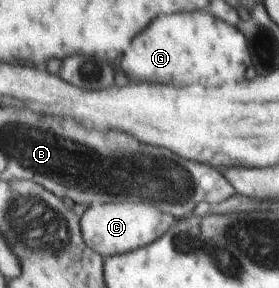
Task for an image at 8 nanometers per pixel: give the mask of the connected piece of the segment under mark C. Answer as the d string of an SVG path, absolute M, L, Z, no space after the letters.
M148 202L94 203L82 216L84 240L103 258L123 255L158 240L176 221L170 213L158 210Z

